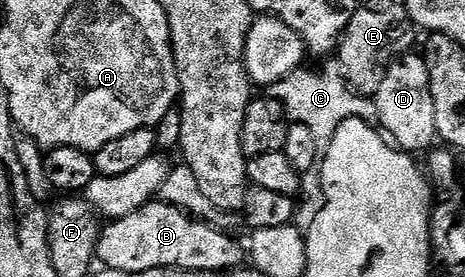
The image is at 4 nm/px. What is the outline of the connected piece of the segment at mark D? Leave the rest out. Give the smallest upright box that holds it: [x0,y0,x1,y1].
[373,51,437,155]

